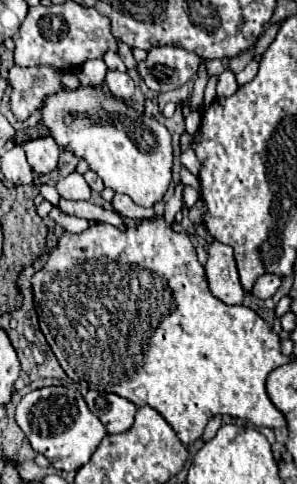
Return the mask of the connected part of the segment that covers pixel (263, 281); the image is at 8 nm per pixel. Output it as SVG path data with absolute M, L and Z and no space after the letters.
M265 273L265 275L261 275L259 279L257 279L257 283L255 283L255 287L253 287L253 295L255 297L259 297L259 299L269 299L269 297L273 297L273 293L279 289L279 285L281 285L281 277L279 275L271 275L271 273Z

